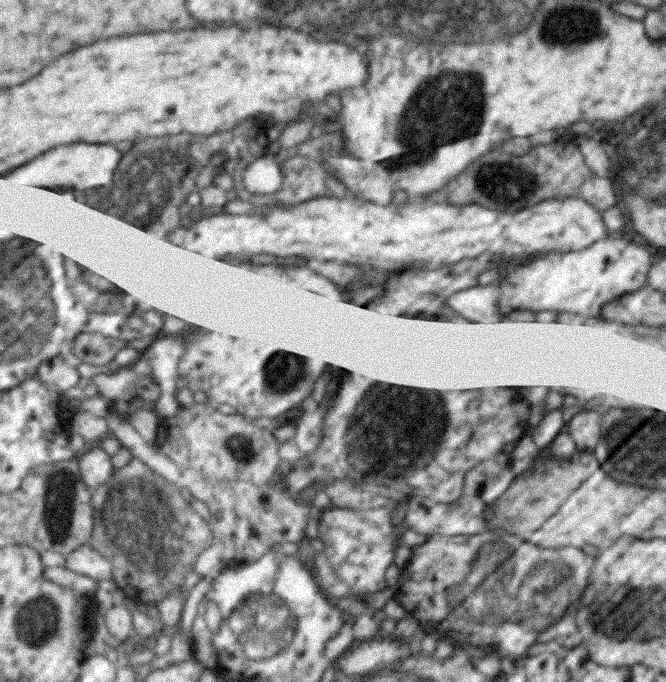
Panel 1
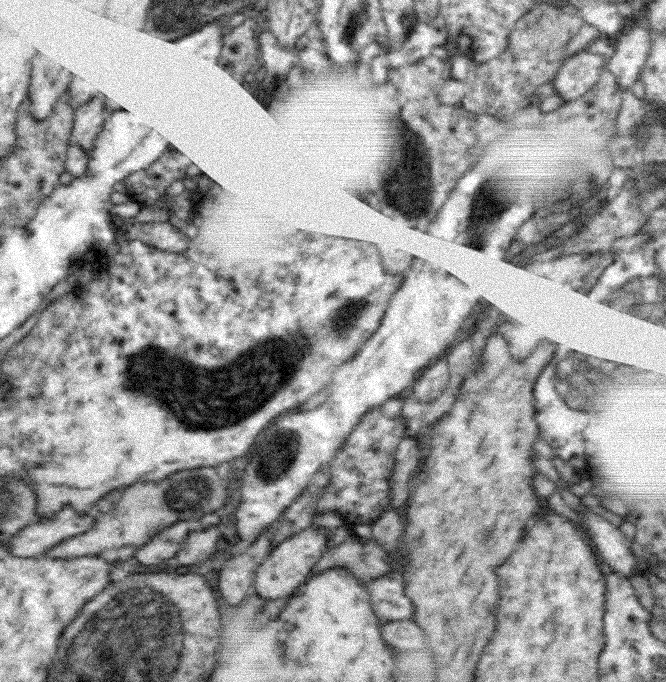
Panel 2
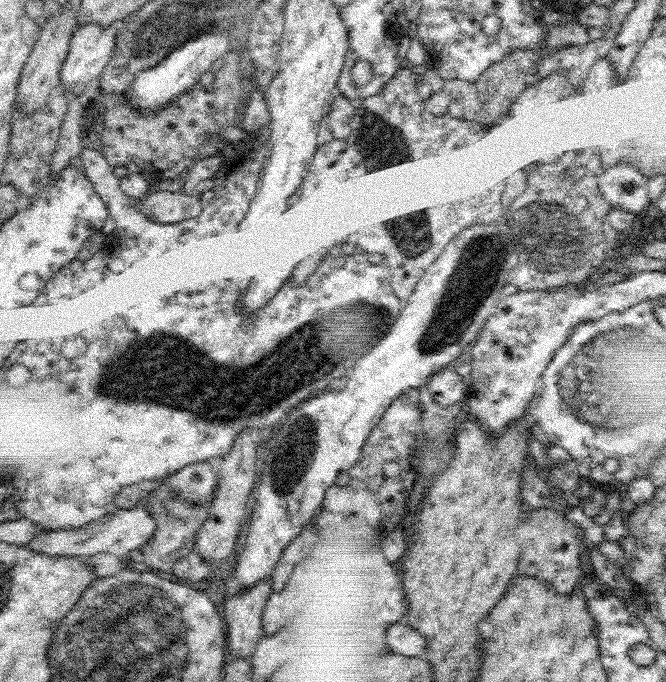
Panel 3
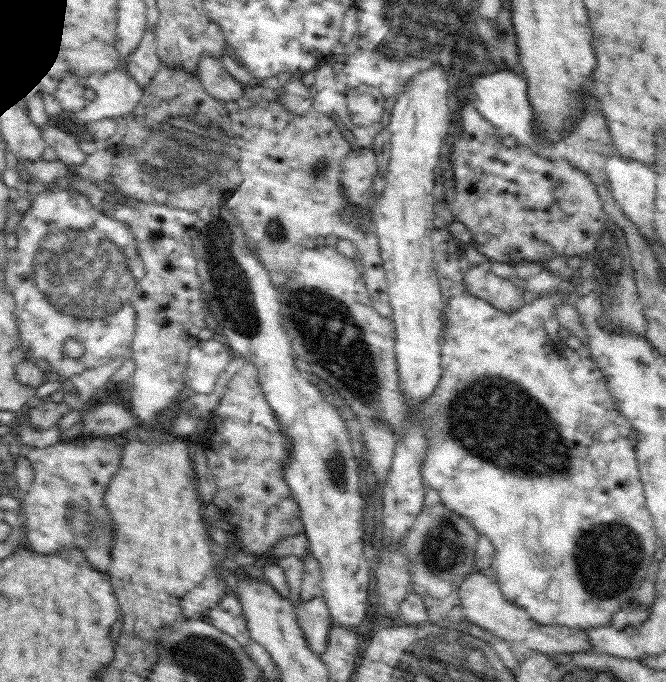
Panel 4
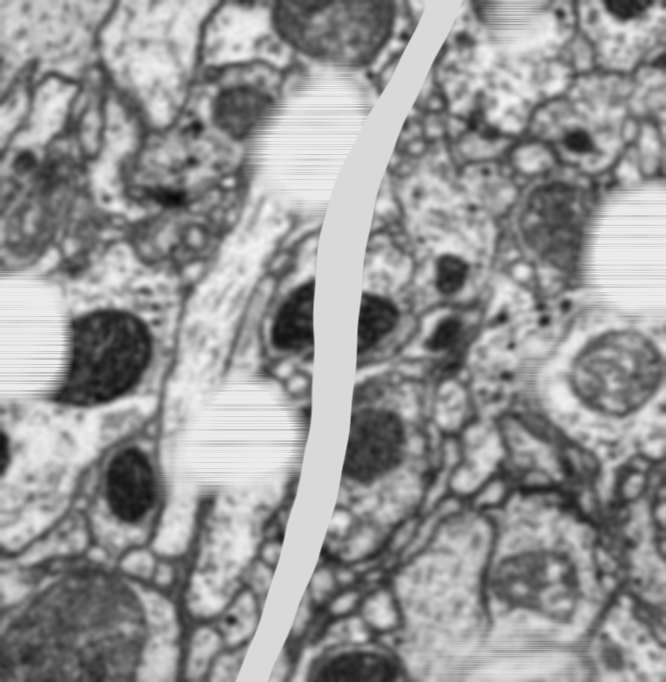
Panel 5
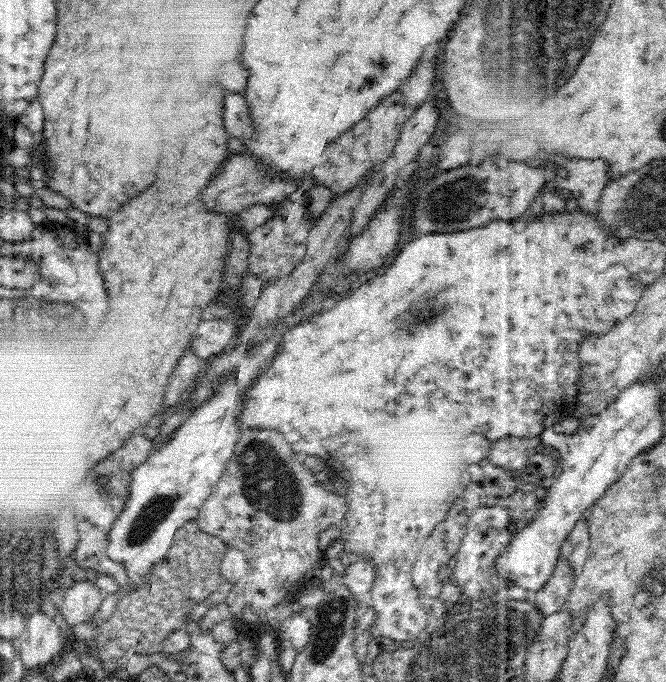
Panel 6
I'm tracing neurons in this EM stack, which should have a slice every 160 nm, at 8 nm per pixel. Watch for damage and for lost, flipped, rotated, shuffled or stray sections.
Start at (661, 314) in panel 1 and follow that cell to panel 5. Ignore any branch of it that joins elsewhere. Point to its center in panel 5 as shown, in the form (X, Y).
(242, 620)

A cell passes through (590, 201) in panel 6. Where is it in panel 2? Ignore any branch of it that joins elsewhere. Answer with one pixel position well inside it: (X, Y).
(39, 538)

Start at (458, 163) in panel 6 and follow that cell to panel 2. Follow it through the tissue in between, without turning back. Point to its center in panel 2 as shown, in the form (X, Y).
(198, 546)

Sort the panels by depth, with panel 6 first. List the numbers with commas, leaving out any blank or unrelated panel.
6, 2, 3, 4, 5, 1

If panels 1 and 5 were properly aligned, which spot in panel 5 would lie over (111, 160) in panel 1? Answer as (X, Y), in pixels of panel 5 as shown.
(228, 60)

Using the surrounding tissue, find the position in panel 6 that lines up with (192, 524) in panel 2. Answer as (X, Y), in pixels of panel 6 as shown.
(470, 163)

